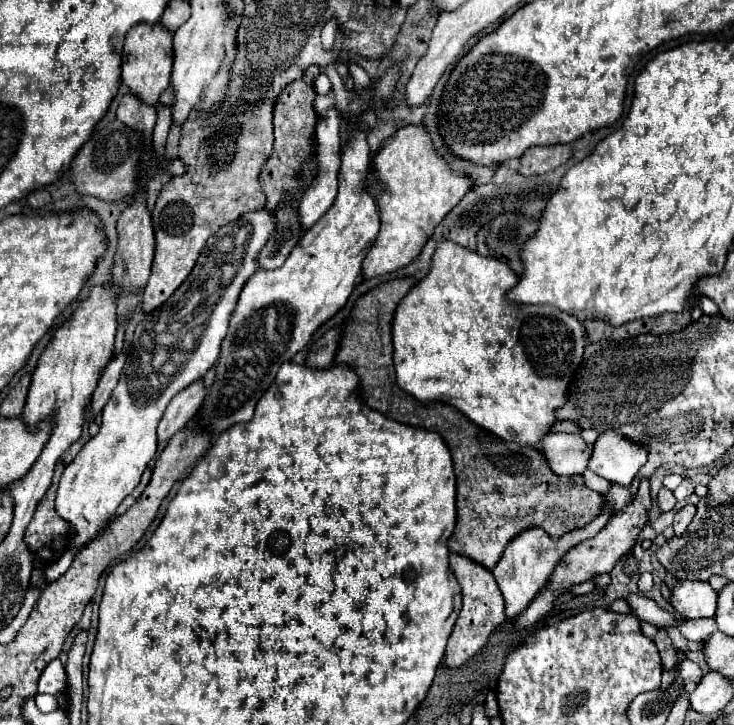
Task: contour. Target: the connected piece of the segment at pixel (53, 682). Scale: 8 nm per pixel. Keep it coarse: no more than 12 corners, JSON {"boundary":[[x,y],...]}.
{"boundary":[[52,660],[38,680],[40,694],[60,694],[66,672]]}

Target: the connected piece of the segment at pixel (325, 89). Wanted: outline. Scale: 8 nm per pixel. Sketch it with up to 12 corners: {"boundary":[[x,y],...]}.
{"boundary":[[322,72],[314,80],[314,90],[318,96],[330,96],[332,82]]}

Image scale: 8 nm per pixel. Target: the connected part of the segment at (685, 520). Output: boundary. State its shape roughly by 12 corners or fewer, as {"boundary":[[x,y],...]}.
{"boundary":[[686,504],[676,512],[674,536],[686,532],[696,514],[694,504]]}

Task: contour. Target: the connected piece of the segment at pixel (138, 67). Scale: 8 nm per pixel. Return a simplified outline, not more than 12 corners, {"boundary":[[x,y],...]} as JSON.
{"boundary":[[134,26],[122,50],[122,82],[156,106],[170,86],[172,34]]}

